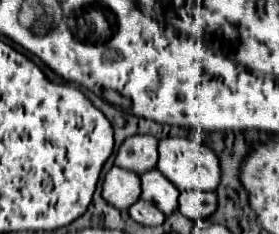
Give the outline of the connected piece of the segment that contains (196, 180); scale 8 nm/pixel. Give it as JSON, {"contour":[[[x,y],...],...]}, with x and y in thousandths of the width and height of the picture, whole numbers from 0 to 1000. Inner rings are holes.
{"contour":[[[584,590],[570,607],[570,692],[563,718],[642,803],[642,812],[771,812],[792,778],[792,718],[771,650],[699,598],[677,590]]]}

